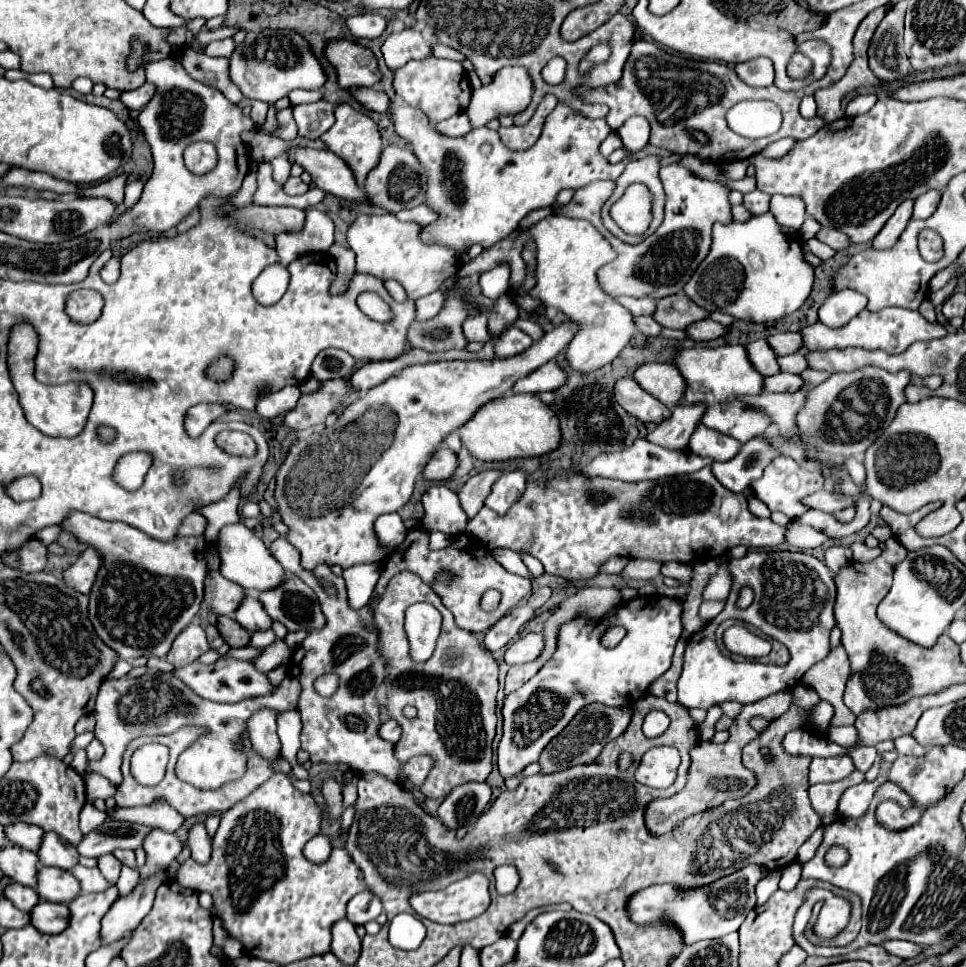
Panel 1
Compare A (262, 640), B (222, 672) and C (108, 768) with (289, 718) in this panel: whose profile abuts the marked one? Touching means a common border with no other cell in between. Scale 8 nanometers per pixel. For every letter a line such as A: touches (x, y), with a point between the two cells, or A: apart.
A: apart
B: apart
C: touches (287, 710)

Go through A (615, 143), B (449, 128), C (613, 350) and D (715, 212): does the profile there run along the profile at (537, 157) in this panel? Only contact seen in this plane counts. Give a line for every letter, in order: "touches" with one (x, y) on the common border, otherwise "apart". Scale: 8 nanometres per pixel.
A: touches (600, 144)
B: touches (451, 136)
C: touches (502, 239)
D: touches (590, 183)

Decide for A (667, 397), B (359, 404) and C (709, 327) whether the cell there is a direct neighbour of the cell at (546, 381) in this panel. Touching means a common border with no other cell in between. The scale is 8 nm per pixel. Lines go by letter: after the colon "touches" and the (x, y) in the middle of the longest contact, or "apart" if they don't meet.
A: apart
B: touches (530, 372)
C: apart

